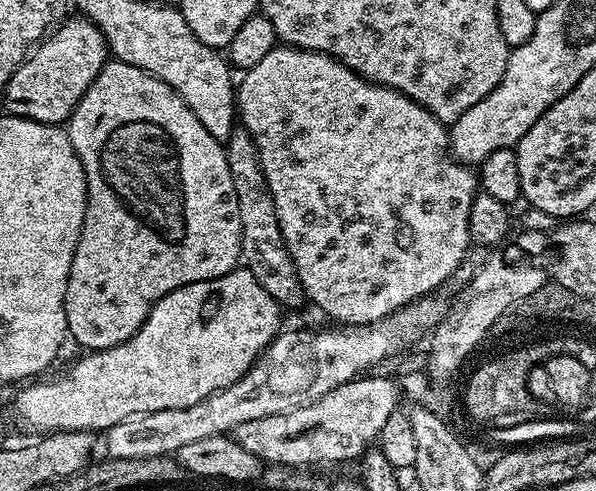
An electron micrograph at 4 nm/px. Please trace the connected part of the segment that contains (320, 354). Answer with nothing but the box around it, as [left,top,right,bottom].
[104,294,447,459]

